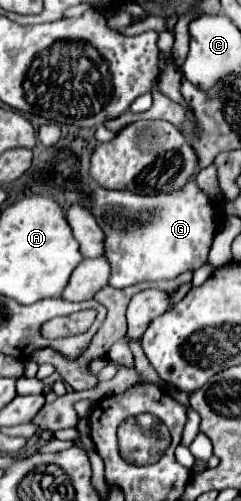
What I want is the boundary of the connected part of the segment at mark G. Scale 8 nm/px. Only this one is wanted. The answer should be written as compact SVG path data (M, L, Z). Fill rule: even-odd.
M195 179L183 191L157 197L97 189L91 211L105 231L105 259L111 263L111 287L117 289L139 281L173 279L185 271L195 271L207 263L207 253L217 231L213 203L195 185ZM127 217L133 217L133 221Z

